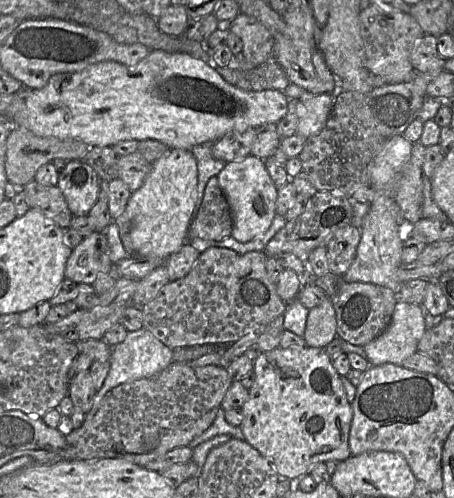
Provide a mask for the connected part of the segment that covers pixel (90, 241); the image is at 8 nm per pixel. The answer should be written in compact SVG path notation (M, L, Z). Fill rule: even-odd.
M95 231L72 249L65 267L65 278L77 284L93 284L99 275L109 272L111 265L107 237L104 232Z

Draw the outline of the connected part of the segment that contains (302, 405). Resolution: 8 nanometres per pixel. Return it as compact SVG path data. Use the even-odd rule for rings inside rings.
M305 347L302 349L281 349L275 348L268 352L260 353L253 361L254 382L249 389L249 397L242 406L243 421L240 425L245 440L264 457L280 478L299 479L302 475L309 474L312 467L318 463L325 463L329 460L344 461L351 456L349 448L349 431L353 419L351 404L341 383L341 376L332 365L332 360L321 347Z

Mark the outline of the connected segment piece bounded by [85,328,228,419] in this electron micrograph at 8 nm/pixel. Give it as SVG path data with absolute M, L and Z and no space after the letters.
M145 328L128 332L123 342L112 347L109 372L105 378L103 386L94 396L91 409L85 413L85 419L92 419L94 417L103 397L112 388L123 383L153 377L174 362L191 362L192 360L199 358L201 355L214 352L215 348L218 349L217 351L223 351L226 346L228 345L200 345L172 349L163 344Z

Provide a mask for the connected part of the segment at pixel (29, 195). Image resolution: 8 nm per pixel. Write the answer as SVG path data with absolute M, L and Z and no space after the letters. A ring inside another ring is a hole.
M34 179L24 186L27 203L53 220L59 227L68 228L73 217L58 186L43 186Z

